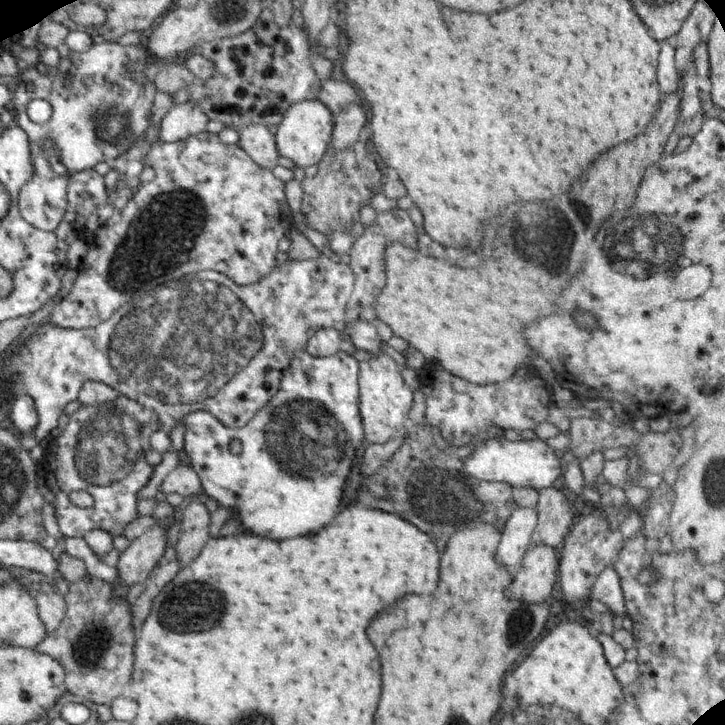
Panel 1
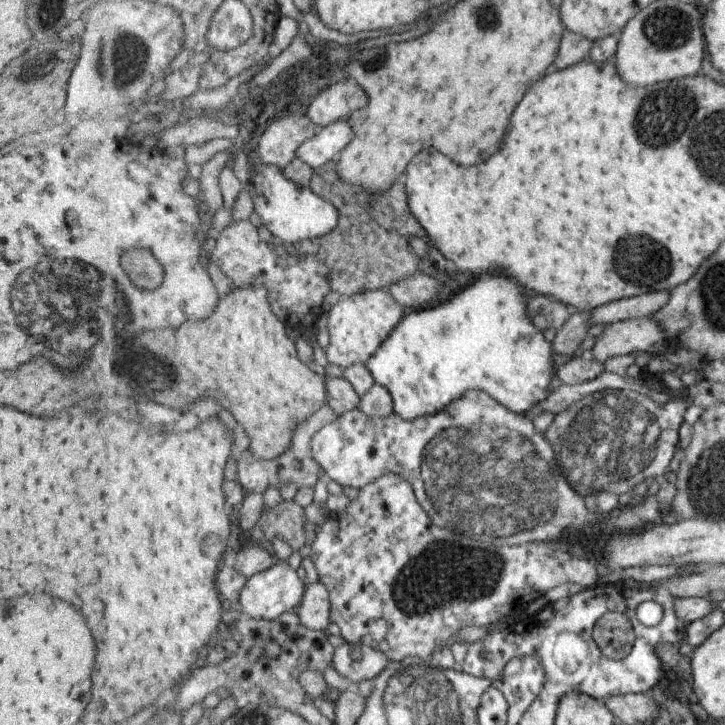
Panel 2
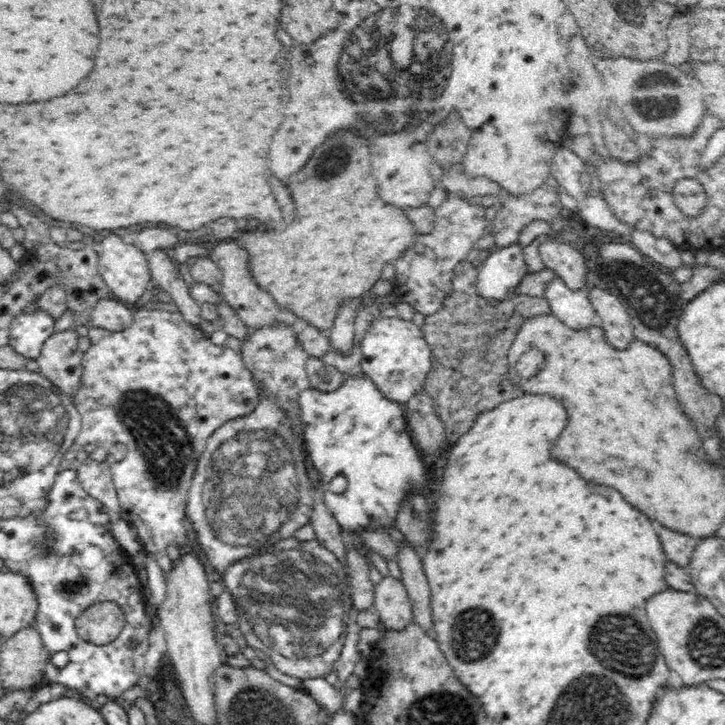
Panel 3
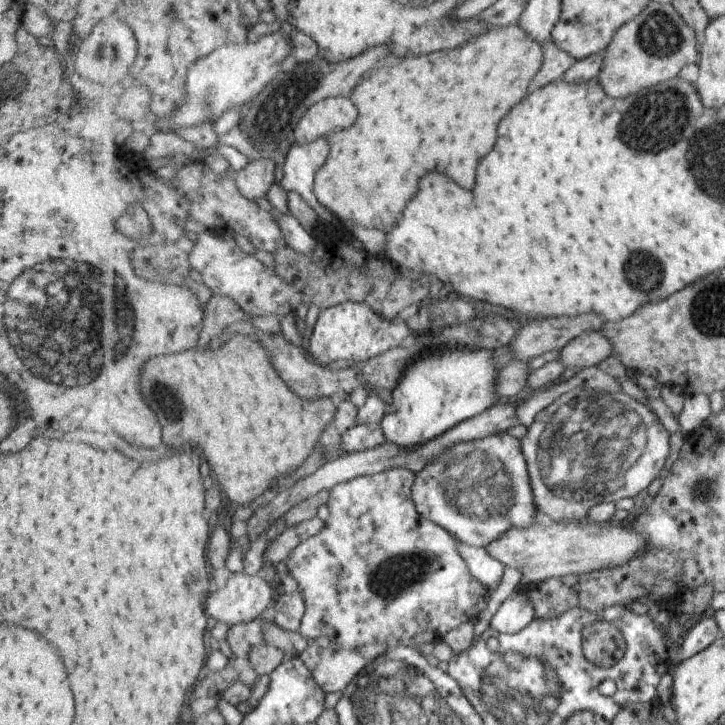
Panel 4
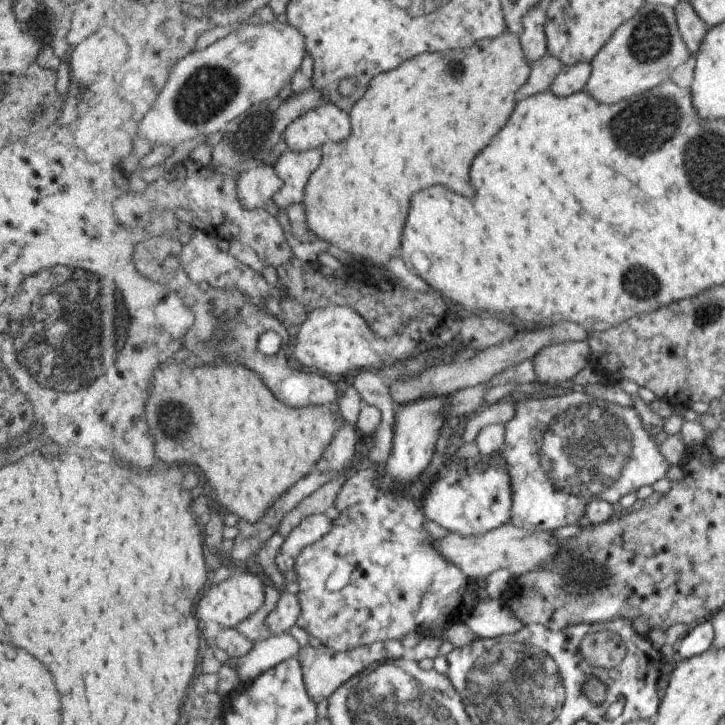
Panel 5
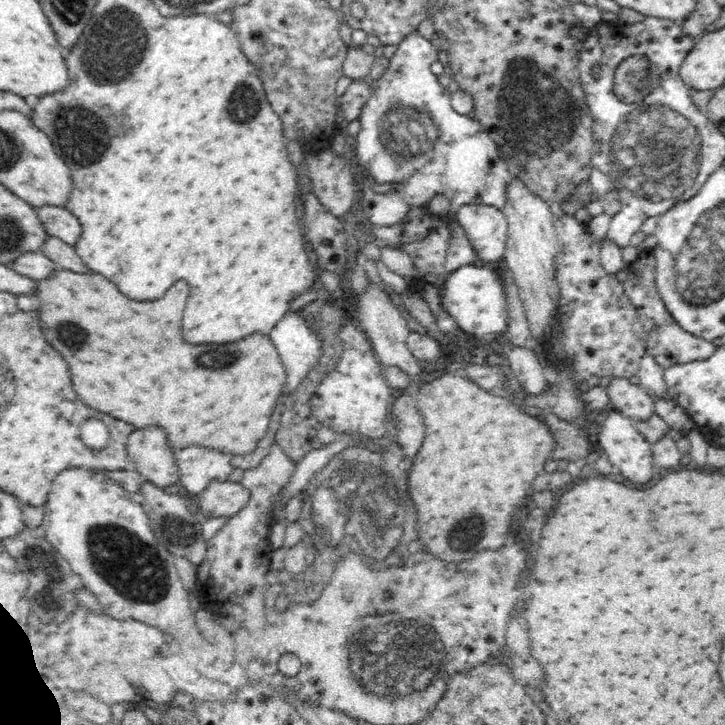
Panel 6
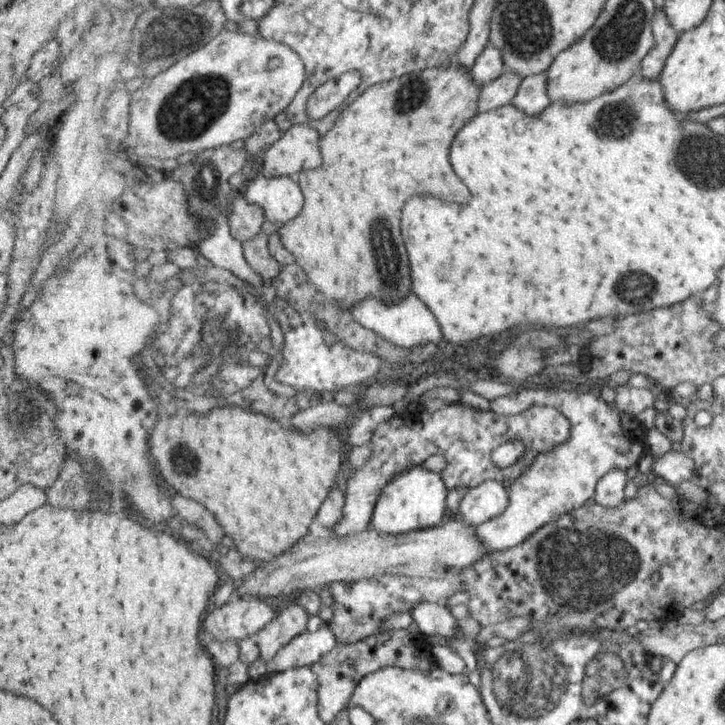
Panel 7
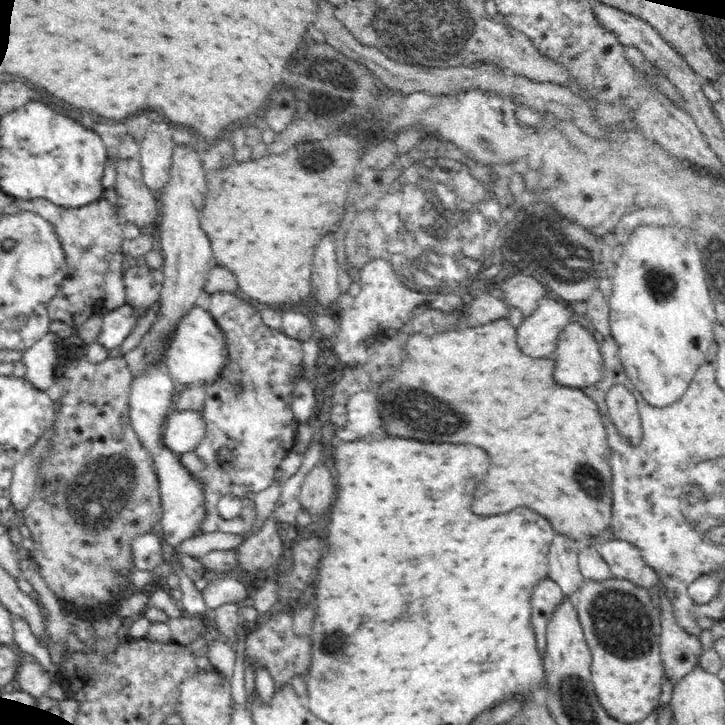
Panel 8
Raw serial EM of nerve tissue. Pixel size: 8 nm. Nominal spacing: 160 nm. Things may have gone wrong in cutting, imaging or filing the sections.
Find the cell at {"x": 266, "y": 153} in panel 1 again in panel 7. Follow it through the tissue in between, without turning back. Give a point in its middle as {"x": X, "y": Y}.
{"x": 293, "y": 621}

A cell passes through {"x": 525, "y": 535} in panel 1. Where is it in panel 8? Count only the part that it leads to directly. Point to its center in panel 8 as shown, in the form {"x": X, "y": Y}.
{"x": 537, "y": 336}

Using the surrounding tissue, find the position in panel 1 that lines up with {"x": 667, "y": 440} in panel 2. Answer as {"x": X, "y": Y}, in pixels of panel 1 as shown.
{"x": 67, "y": 470}

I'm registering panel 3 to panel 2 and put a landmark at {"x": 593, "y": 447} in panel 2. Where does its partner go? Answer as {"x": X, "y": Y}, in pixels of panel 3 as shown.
{"x": 290, "y": 597}

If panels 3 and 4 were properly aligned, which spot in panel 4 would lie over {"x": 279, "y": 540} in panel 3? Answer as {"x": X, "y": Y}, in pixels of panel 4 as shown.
{"x": 535, "y": 455}

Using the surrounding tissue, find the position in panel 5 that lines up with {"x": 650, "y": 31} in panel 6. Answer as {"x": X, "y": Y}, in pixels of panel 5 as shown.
{"x": 633, "y": 708}

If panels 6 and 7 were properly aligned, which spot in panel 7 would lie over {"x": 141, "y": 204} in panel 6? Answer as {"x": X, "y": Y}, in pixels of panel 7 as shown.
{"x": 549, "y": 164}

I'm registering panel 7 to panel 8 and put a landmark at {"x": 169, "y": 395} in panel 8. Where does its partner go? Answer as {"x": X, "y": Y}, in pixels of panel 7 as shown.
{"x": 458, "y": 534}

